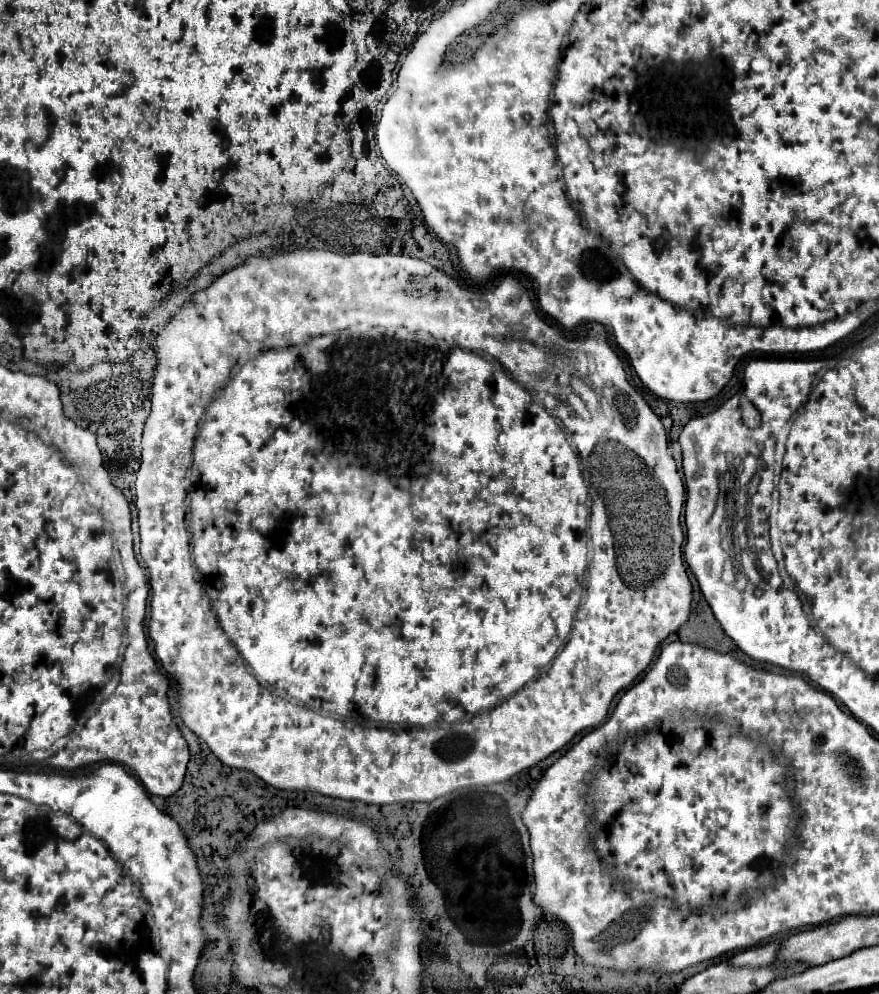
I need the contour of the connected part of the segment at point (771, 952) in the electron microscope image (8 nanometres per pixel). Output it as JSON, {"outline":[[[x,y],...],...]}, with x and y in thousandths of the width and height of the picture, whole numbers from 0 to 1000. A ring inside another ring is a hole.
{"outline":[[[887,947],[874,949],[874,951],[867,951],[867,953],[842,957],[835,963],[830,963],[828,969],[837,971],[837,973],[851,973],[851,975],[869,973],[869,971],[874,971],[874,969],[878,969],[883,965],[885,955],[887,955]]]}

